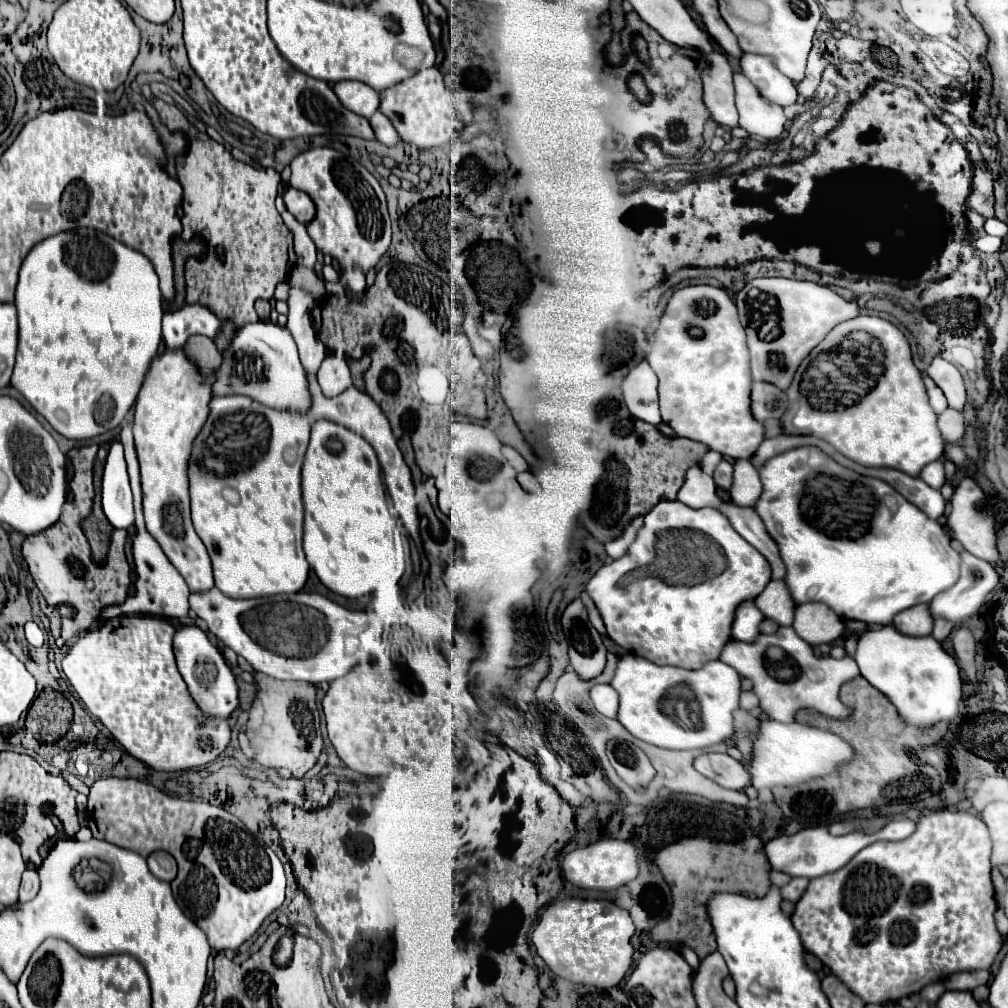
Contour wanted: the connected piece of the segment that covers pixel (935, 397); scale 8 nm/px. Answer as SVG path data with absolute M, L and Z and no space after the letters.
M924 376L924 384L926 384L926 390L928 390L928 396L930 396L930 404L934 408L936 414L942 414L946 408L948 408L948 402L946 402L946 396L942 394L942 390L928 378Z

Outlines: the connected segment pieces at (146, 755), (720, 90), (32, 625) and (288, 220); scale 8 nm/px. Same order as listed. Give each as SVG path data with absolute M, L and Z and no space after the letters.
M118 616L106 620L98 630L90 630L76 640L62 660L62 670L86 708L112 732L112 736L138 760L154 770L188 770L212 762L230 742L230 726L222 722L198 722L200 710L190 698L186 684L176 668L172 638L176 628L150 616Z
M712 51L706 57L708 66L702 72L704 104L714 122L734 128L738 124L738 112L734 106L732 68L724 54Z
M26 622L24 630L26 630L28 644L32 644L32 646L42 646L44 644L44 632L38 628L36 622Z
M287 210L281 216L285 225L290 228L290 232L294 235L294 250L296 250L297 257L296 265L314 268L314 262L316 262L316 246L314 246L312 238L308 236L306 226L304 224L298 224L298 221Z

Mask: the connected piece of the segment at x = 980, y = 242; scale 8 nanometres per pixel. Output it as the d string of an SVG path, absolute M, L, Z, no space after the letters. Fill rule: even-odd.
M986 234L986 236L982 236L982 238L976 240L976 248L982 250L982 252L986 252L986 254L998 252L1000 246L1002 246L1002 238L996 238L996 236L988 236Z

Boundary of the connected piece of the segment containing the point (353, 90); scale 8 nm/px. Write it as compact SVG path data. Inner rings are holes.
M342 80L334 84L334 94L354 114L362 114L364 118L370 118L378 110L378 92L370 88L368 84L362 82L352 82L352 80Z

